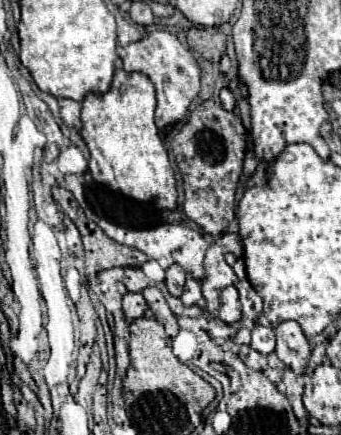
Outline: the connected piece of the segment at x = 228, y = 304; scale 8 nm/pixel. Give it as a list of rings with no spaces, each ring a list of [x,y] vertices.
[[[227,286],[221,292],[221,308],[219,308],[219,318],[227,324],[233,324],[241,320],[241,302],[235,286]]]

